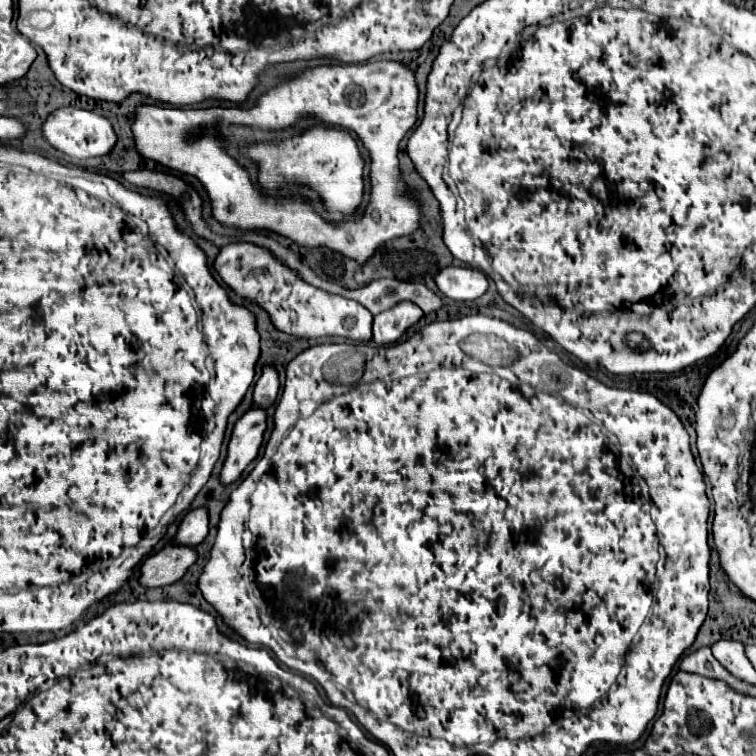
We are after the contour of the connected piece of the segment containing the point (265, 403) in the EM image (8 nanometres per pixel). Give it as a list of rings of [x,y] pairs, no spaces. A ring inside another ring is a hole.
[[[265,365],[263,375],[259,377],[253,391],[253,407],[269,407],[279,391],[279,373],[275,365]]]

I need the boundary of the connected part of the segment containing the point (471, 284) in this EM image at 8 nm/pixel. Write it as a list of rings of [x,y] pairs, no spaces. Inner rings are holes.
[[[445,267],[435,275],[435,283],[453,301],[473,301],[487,291],[485,273],[469,267]]]

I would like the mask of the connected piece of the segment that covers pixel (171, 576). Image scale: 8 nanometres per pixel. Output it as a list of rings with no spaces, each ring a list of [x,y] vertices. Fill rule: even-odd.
[[[165,545],[159,553],[149,555],[141,565],[141,583],[147,587],[171,585],[185,575],[197,557],[195,547]]]

